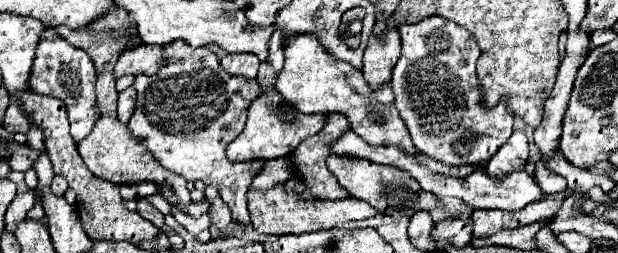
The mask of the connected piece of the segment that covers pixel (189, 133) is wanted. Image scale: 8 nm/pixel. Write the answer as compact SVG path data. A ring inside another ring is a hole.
M183 42L167 44L165 54L171 56L171 62L163 66L153 78L149 76L137 76L135 80L135 90L137 90L137 110L133 118L129 120L129 128L133 136L145 142L145 146L153 152L153 156L169 170L181 174L185 180L203 180L205 184L217 186L221 198L231 206L233 212L233 222L237 224L249 224L249 212L247 212L247 190L253 182L253 178L259 174L263 162L259 160L249 160L249 162L231 162L225 156L227 146L243 132L245 120L247 120L247 108L249 104L261 94L261 86L257 80L241 80L241 76L229 76L215 52L209 48L189 48Z

